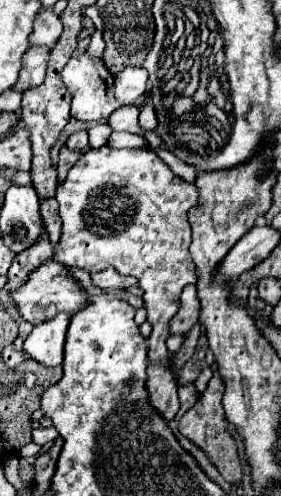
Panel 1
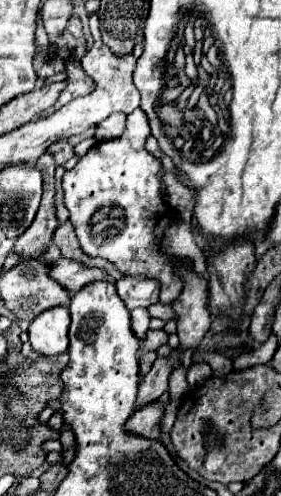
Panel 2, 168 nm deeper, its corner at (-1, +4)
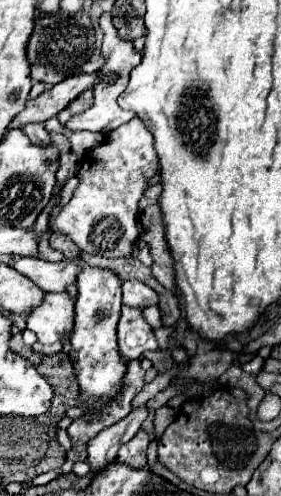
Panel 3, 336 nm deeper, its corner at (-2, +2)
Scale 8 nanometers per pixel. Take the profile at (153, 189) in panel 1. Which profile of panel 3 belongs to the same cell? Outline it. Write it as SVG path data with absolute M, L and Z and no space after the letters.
M140 118L112 130L106 140L96 146L82 162L78 172L78 188L68 204L52 216L52 232L66 234L88 254L106 258L126 258L138 238L138 200L148 180L158 172L158 156L154 152L152 134Z

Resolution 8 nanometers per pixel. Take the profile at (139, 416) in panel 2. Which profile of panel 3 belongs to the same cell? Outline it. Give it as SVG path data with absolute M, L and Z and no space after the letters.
M138 432L128 444L124 444L118 452L118 462L128 464L130 468L144 468L146 464L146 448L148 448L148 434Z

